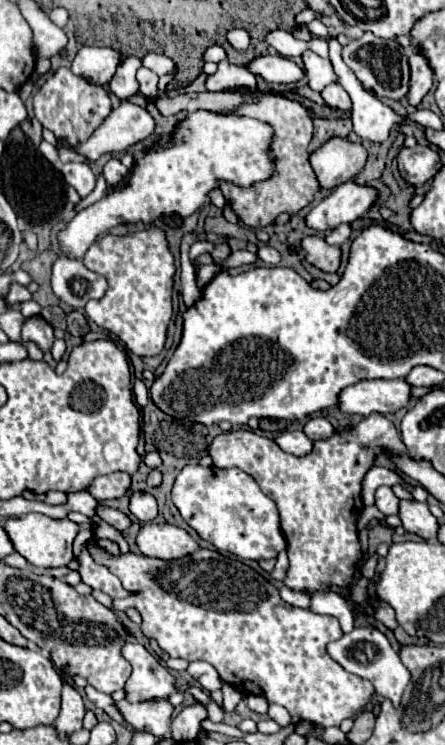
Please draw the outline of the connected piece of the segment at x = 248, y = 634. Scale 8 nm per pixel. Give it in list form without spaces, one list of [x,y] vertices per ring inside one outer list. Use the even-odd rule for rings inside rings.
[[[90,518],[88,524],[92,524],[92,538],[86,542],[90,556],[96,564],[104,564],[112,574],[116,574],[124,590],[130,592],[126,598],[113,600],[112,609],[126,611],[130,606],[136,608],[142,616],[140,626],[144,636],[156,640],[158,646],[172,658],[184,658],[188,662],[208,660],[220,672],[220,678],[238,688],[242,694],[266,696],[268,702],[284,706],[290,716],[302,716],[304,720],[324,728],[338,726],[344,718],[352,718],[374,694],[374,686],[366,678],[346,672],[324,652],[330,640],[338,640],[342,636],[336,618],[284,604],[278,590],[250,566],[208,548],[198,548],[196,552],[184,556],[184,560],[160,560],[134,552],[116,556],[98,544],[96,526]]]

